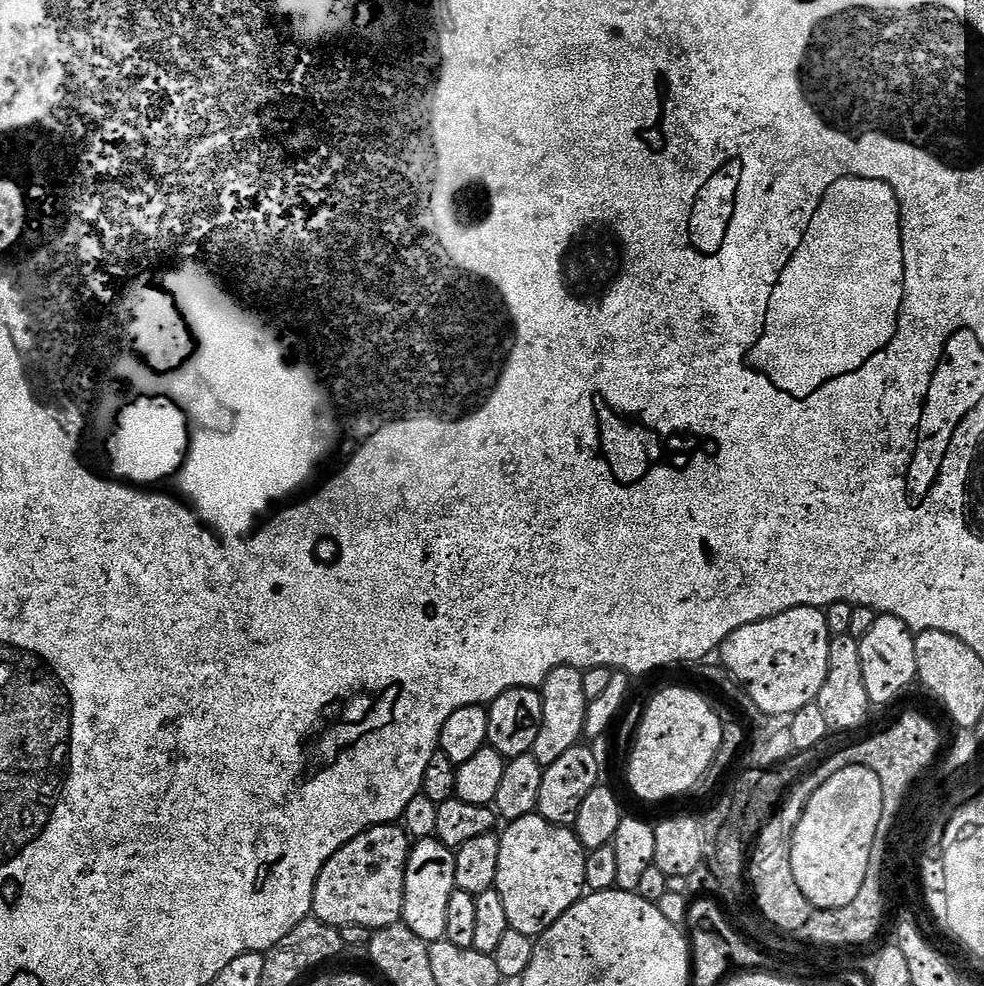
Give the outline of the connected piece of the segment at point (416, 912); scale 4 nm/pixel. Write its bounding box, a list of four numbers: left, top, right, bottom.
[402,839,456,945]

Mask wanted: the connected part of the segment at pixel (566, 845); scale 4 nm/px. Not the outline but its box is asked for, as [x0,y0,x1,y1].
[494,814,588,938]

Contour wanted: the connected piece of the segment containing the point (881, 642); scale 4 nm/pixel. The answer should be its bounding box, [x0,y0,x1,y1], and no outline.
[859,615,916,705]

